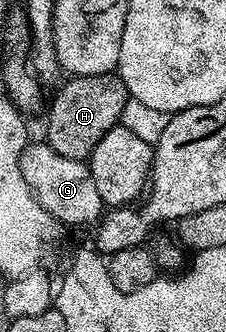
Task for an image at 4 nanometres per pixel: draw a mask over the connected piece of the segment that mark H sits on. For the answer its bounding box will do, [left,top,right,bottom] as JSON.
[44,72,132,162]

